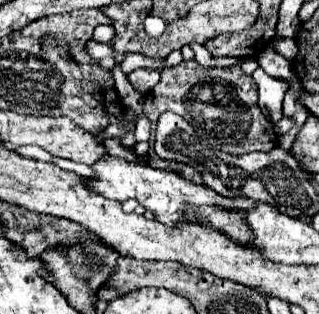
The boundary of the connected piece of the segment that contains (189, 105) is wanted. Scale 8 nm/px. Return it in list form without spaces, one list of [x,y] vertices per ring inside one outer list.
[[[184,60],[178,66],[164,68],[160,82],[146,94],[144,100],[144,112],[152,122],[152,132],[158,116],[166,110],[190,120],[200,138],[208,140],[214,148],[232,152],[236,156],[250,154],[254,150],[268,152],[276,146],[276,130],[258,108],[256,82],[238,66],[204,68],[196,60]]]

